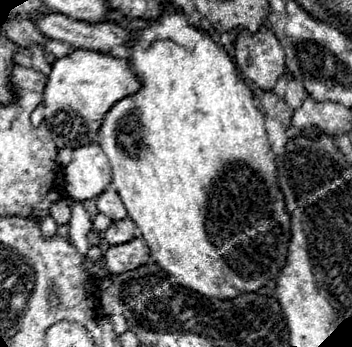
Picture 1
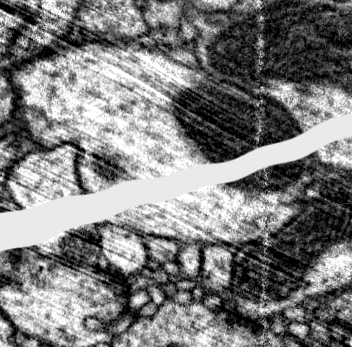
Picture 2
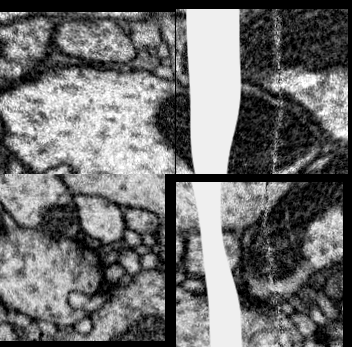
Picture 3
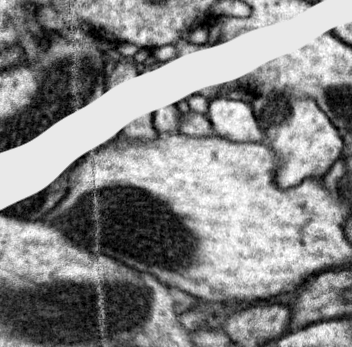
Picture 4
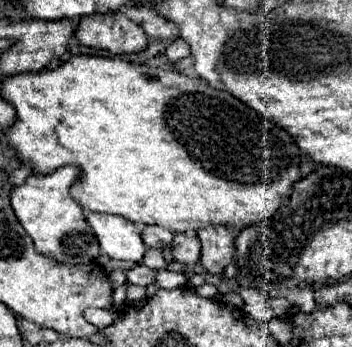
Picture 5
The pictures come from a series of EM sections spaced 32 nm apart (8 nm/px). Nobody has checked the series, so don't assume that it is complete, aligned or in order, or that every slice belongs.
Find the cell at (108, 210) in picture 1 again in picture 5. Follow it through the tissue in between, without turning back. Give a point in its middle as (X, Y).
(155, 237)

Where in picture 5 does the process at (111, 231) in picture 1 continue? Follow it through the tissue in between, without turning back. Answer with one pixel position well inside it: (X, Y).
(186, 248)

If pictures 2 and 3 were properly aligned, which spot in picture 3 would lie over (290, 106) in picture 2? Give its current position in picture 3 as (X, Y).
(312, 101)

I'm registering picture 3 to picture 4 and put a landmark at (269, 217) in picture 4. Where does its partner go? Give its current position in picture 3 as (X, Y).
(79, 140)

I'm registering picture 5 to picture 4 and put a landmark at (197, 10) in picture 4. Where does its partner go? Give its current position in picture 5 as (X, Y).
(136, 319)

